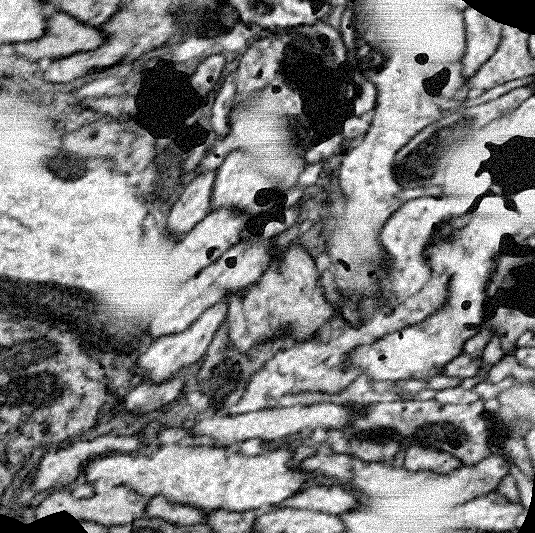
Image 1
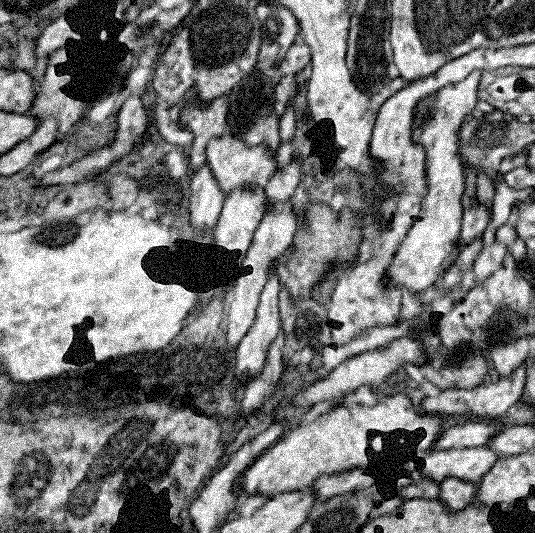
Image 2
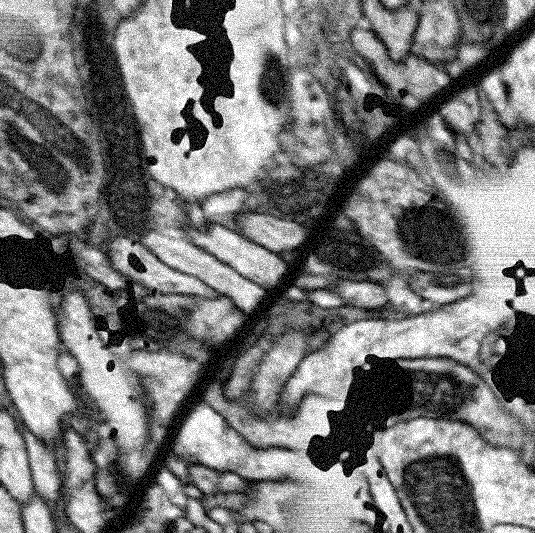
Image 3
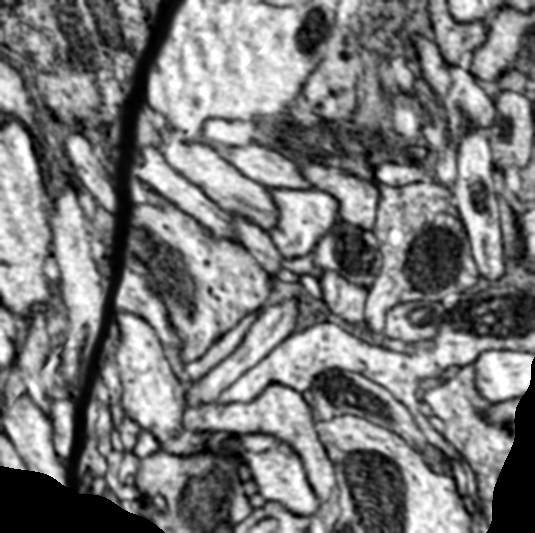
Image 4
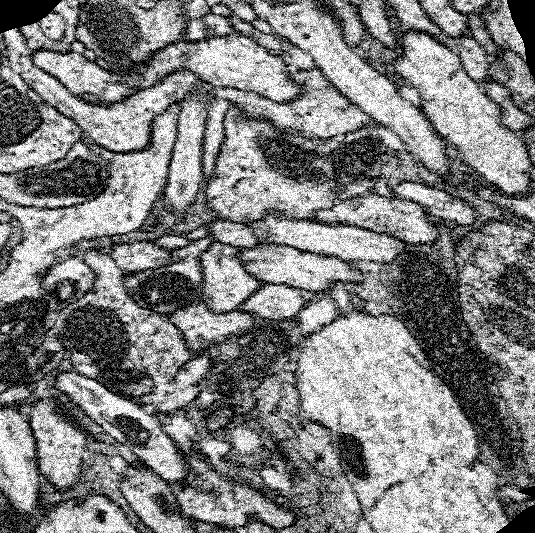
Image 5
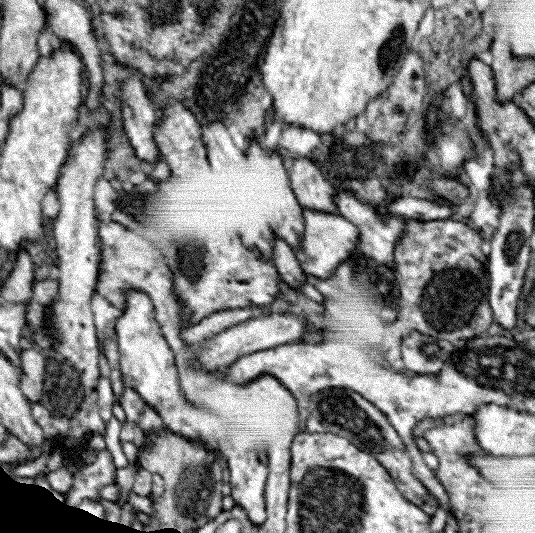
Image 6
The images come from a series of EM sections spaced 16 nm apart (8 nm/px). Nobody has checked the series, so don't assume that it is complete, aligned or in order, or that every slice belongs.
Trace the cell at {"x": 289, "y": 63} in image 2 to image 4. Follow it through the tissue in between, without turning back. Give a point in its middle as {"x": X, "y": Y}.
{"x": 425, "y": 249}

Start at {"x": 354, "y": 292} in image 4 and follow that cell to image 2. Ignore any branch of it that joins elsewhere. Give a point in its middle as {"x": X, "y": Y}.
{"x": 284, "y": 92}

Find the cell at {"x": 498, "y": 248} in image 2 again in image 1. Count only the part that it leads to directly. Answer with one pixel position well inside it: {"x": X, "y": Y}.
{"x": 459, "y": 395}

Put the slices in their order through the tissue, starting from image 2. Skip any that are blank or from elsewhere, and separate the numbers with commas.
2, 1, 3, 6, 5, 4

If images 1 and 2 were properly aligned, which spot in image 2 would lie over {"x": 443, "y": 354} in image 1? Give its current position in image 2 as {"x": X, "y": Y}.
{"x": 451, "y": 225}

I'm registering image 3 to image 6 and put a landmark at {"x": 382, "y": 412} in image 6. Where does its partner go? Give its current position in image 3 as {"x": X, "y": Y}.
{"x": 440, "y": 358}

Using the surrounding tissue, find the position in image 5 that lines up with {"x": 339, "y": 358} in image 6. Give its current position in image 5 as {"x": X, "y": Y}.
{"x": 126, "y": 211}

